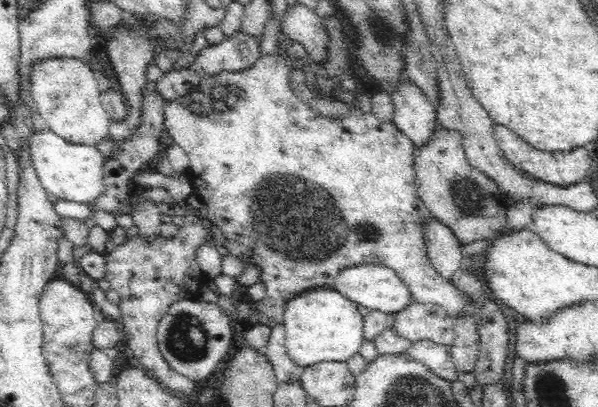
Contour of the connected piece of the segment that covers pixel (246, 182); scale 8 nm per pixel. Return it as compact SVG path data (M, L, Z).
M281 41L277 43L275 53L265 53L260 57L256 64L249 66L247 69L240 72L221 72L217 76L210 76L209 78L202 78L201 85L198 89L202 92L208 91L216 84L233 84L235 83L241 91L243 91L243 99L239 99L234 104L234 108L227 110L224 114L211 112L206 117L195 115L190 105L183 103L183 99L187 99L187 95L176 95L174 99L167 99L164 101L164 128L171 134L171 139L177 145L180 145L185 153L188 155L190 161L190 169L188 178L192 185L192 193L202 201L206 213L215 224L219 231L223 232L224 241L219 241L220 245L227 248L228 256L231 256L245 267L257 267L259 269L259 279L257 282L265 287L266 297L255 302L255 309L252 309L250 321L252 324L259 324L267 326L269 329L283 323L284 309L286 303L300 293L307 290L316 289L333 289L335 278L345 268L360 266L363 264L373 264L378 266L385 266L397 276L407 286L411 299L417 303L432 303L433 305L442 307L449 315L455 316L459 311L459 307L463 305L463 300L459 296L459 291L453 286L451 282L443 280L437 270L431 265L427 254L426 242L426 227L427 224L433 220L431 212L425 207L423 200L419 197L418 187L416 186L416 171L415 171L415 146L399 128L393 123L385 123L379 121L372 113L363 113L357 103L350 105L347 103L347 115L345 117L323 117L319 115L317 109L309 107L301 97L297 97L294 90L294 83L292 83L293 62L299 62L289 55L289 47L283 47Z

